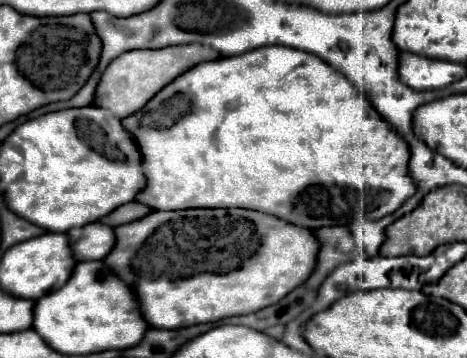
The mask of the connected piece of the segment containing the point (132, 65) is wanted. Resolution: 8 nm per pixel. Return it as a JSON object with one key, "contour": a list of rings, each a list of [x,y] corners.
{"contour":[[[188,43],[188,45],[176,45],[176,47],[164,47],[156,51],[128,51],[120,55],[120,59],[112,59],[112,63],[104,69],[100,83],[96,87],[92,103],[96,107],[104,107],[114,111],[116,117],[126,117],[134,111],[138,111],[156,91],[160,91],[166,83],[170,83],[174,77],[184,73],[188,67],[194,67],[202,61],[214,61],[220,55],[204,45]]]}

